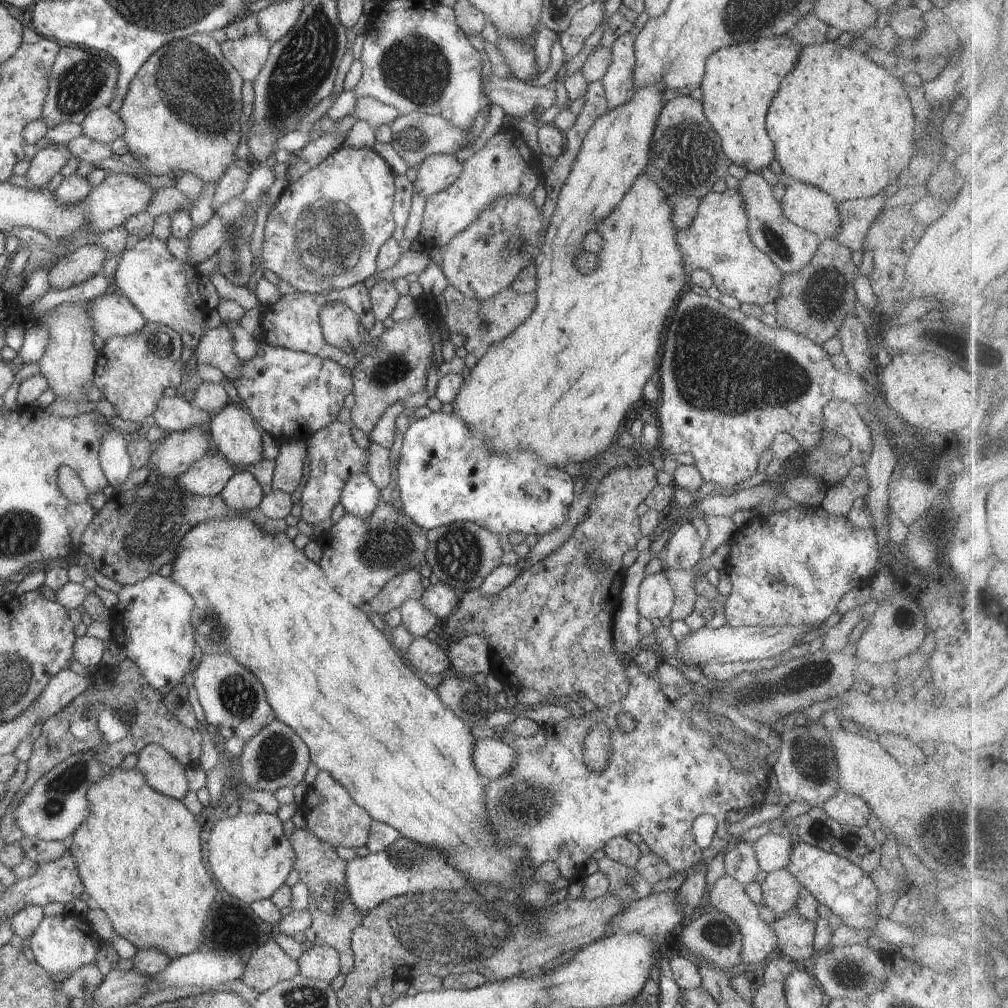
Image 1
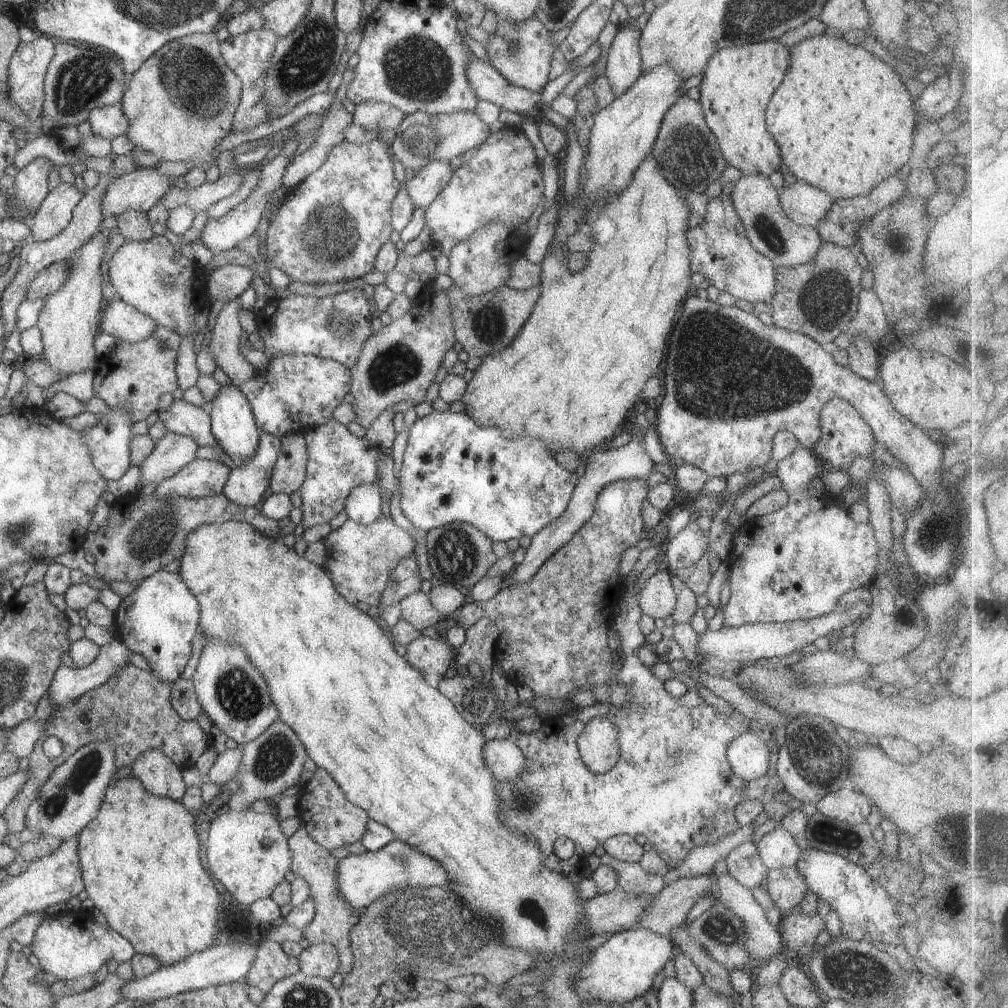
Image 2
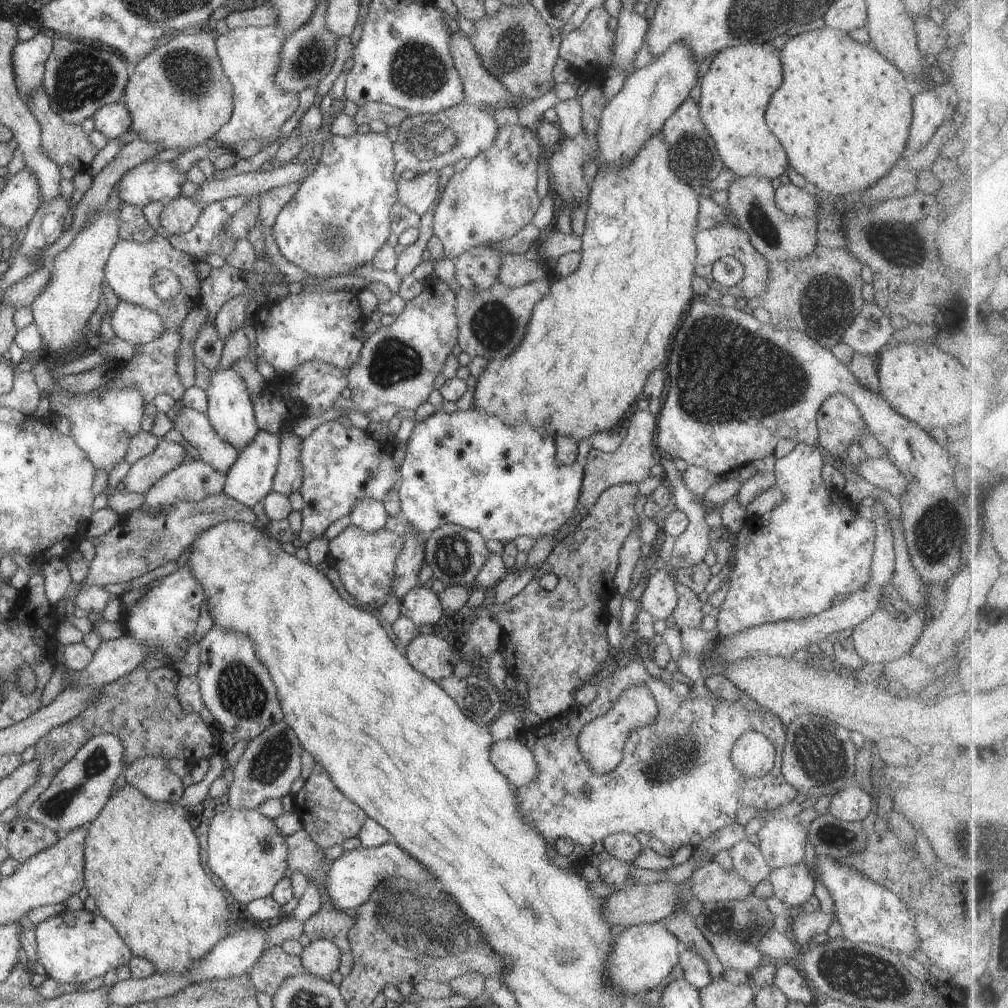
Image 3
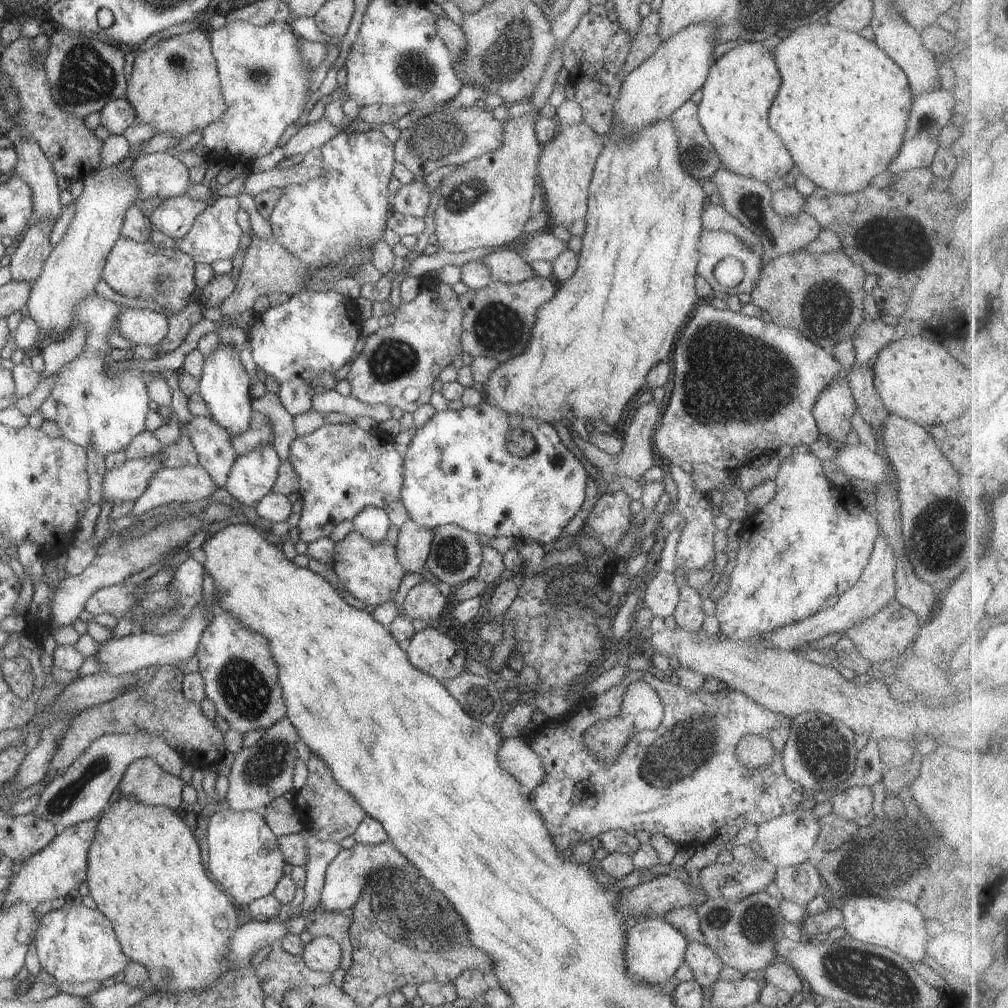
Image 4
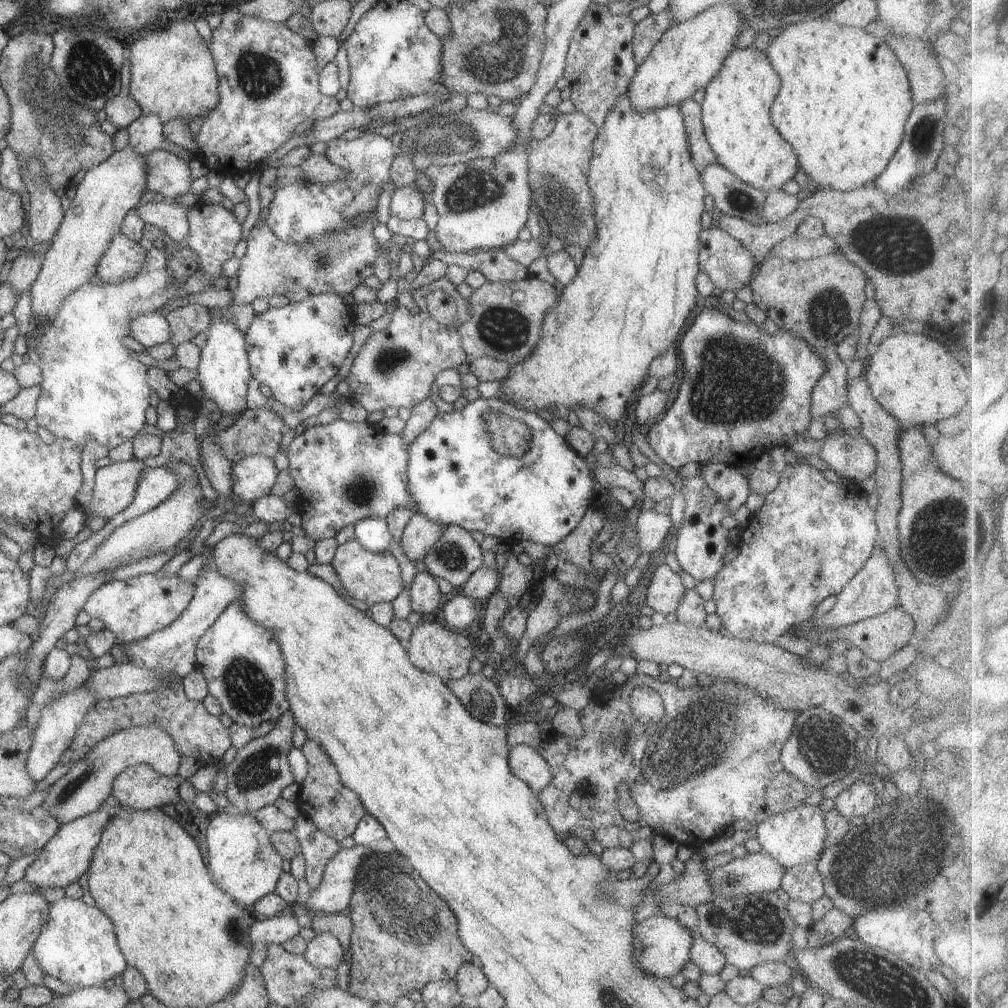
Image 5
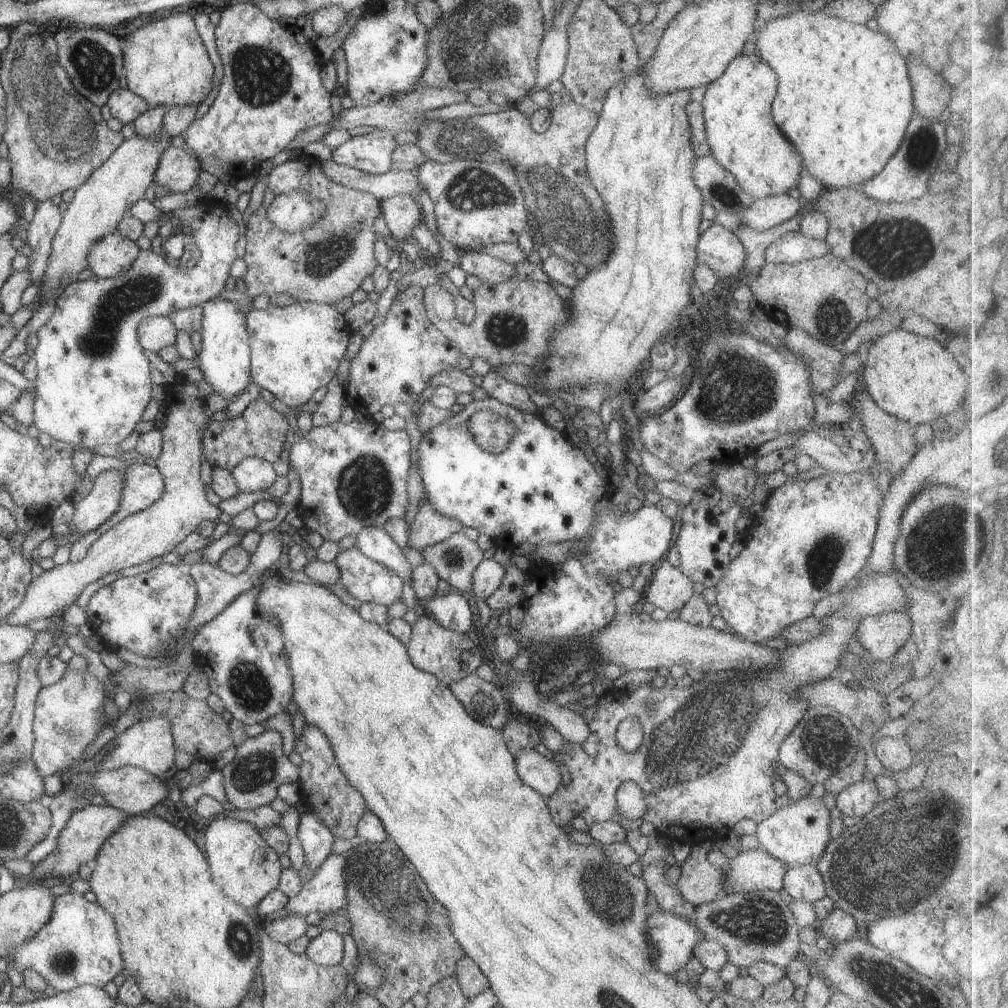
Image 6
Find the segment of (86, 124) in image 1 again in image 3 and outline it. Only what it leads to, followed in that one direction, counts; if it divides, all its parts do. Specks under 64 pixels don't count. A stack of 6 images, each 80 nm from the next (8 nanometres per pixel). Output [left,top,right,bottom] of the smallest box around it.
[92,100,131,140]

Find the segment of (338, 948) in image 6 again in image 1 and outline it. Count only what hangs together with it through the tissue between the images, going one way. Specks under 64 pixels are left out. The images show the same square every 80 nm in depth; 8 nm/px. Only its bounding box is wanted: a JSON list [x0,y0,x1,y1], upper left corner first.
[297,945,341,984]

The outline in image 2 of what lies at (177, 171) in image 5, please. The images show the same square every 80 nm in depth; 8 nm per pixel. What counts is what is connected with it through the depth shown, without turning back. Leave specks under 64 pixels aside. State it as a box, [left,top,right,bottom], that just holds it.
[101,166,174,218]

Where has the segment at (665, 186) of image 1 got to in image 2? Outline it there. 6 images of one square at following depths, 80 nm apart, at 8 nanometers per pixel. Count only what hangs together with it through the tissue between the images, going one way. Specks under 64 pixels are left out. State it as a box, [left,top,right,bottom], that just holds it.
[653,95,728,194]

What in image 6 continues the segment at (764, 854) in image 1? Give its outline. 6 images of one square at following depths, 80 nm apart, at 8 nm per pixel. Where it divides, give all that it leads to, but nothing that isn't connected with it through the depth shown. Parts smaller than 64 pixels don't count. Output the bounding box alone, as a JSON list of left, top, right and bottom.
[755,795,832,867]

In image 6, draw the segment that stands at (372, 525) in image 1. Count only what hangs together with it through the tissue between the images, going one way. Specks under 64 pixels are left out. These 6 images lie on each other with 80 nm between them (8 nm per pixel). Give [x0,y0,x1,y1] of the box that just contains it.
[333,540,403,606]

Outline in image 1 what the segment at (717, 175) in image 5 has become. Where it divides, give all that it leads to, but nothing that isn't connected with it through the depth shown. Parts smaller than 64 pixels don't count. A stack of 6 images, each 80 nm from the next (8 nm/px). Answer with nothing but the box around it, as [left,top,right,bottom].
[738,172,822,275]

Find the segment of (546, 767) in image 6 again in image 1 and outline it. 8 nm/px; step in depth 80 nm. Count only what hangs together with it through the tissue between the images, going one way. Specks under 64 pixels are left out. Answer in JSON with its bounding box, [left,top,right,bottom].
[472,737,515,783]

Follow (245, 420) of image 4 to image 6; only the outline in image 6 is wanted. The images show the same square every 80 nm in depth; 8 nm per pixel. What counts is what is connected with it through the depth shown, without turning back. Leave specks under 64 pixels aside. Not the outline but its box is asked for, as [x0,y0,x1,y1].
[199,301,251,403]

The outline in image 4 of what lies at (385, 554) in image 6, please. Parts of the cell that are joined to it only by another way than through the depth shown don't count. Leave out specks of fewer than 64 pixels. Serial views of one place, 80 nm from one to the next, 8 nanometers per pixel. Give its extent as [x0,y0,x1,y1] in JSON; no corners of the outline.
[352,506,391,542]

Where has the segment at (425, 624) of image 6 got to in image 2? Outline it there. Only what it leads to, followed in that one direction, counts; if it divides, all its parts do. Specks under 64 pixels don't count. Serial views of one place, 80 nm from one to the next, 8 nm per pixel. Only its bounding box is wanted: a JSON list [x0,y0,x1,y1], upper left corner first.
[405,634,455,678]

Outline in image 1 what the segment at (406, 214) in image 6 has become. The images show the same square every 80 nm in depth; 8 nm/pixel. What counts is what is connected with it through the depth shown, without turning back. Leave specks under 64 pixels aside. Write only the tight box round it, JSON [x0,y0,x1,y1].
[414,153,463,199]

